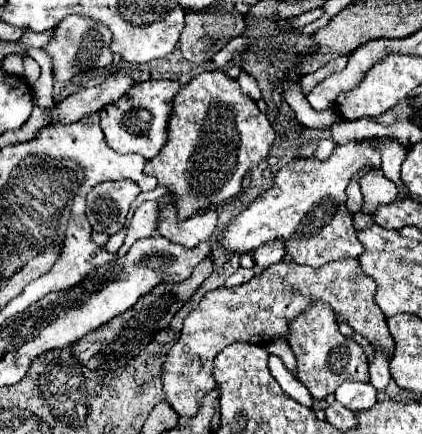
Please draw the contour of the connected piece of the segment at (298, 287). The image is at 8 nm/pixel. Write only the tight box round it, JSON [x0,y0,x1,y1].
[161,259,395,415]

